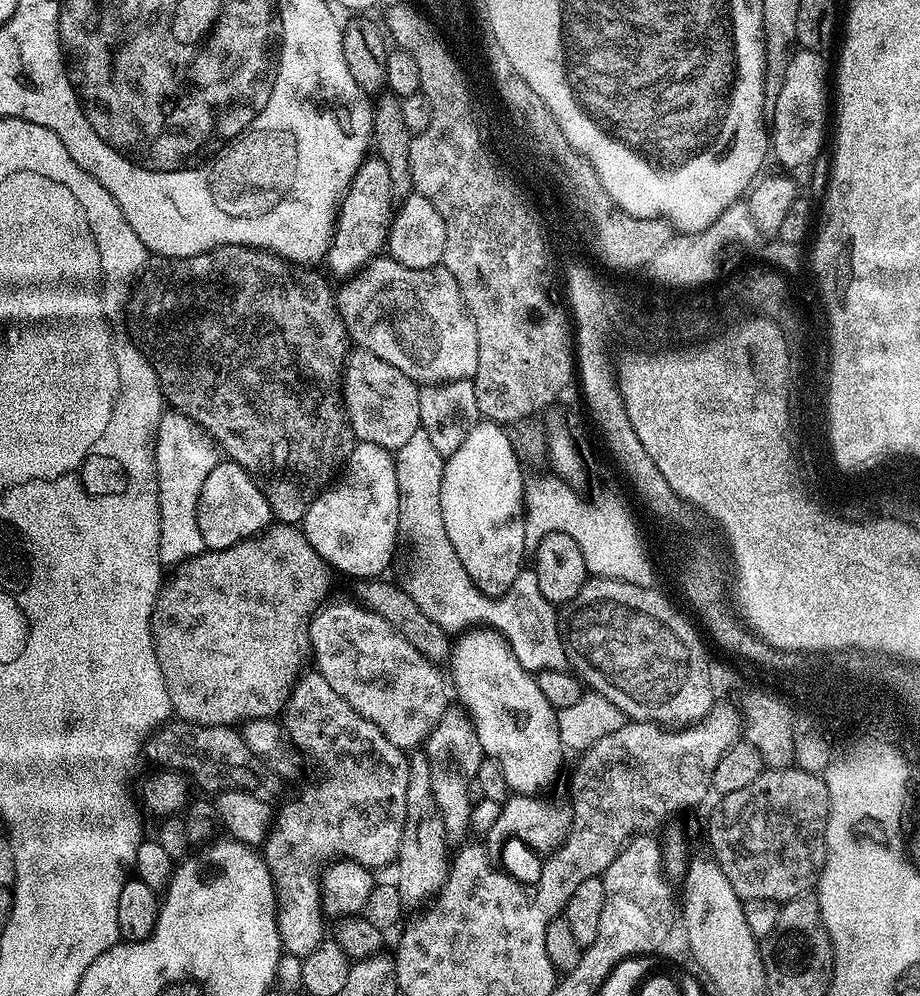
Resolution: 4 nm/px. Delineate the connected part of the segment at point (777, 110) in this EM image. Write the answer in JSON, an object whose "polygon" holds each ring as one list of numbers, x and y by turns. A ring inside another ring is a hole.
{"polygon":[[800,50,789,59,786,74,782,78,782,90,778,93,778,102,774,102,774,110,770,114,770,152,781,164,781,169,800,168,811,165,817,155,825,151,824,127,830,124,830,64,819,52]]}

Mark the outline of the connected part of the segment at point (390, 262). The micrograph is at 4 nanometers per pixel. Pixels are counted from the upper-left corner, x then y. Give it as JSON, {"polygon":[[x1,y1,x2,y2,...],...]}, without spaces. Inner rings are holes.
{"polygon":[[384,254,372,260,352,276,347,277,341,284,344,285,336,292,336,305,353,345,364,348,370,354,382,358,382,362,390,362,390,366,402,370,402,374,406,374,406,378,410,378,418,386,452,385,456,381,472,380,475,377,478,370,478,330,474,330,474,322,464,305,462,290,458,290,458,282,454,282,454,274,450,274,450,270,446,270,443,266,435,268,402,266,397,260,392,259,391,255]]}

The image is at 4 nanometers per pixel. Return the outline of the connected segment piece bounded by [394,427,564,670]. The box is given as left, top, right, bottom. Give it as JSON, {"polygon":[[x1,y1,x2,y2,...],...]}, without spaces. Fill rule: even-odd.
{"polygon":[[422,427,414,430,414,434,406,443,401,448,395,449,394,459,402,520,406,528,412,531,412,542,416,545,417,554,424,556,424,565,417,572,410,573,408,584,406,583,406,591,414,598,414,602,418,602,418,610,422,610,422,614,426,614,430,622,438,622,438,626,442,626,442,630,449,634,467,633,473,627,471,624,480,624,485,620,489,624,487,626,489,629,495,630,507,641,512,648,512,653,520,659,522,667,528,664,528,660,544,660,544,666,548,664,548,660,552,660,550,670,557,670,556,664,560,664,560,648,564,645,564,641,561,625,558,624,552,628,552,624,548,624,548,608,552,603,547,601,540,604,540,608,536,608,536,592,524,592,528,584,537,584,536,575,528,570,521,571,520,577,514,582,515,595,505,594,499,598,489,598,477,590,474,582,470,582,470,574,466,574,466,569,462,566,458,554,454,554,450,534,446,534,446,522,442,522,442,474,446,458,438,454,438,449,430,439,430,434,426,434,426,430]]}

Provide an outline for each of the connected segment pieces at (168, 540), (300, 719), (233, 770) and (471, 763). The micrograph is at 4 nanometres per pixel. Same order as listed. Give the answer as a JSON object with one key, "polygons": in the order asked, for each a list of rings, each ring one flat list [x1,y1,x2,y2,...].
{"polygons":[[[165,410,156,431,156,477,160,507,160,562,179,566,205,551,202,530,198,530,198,496,210,470,220,463,218,445,202,426,181,412]],[[307,670,301,671,296,677,292,691,288,695,288,700,284,703,282,727,285,737,290,741,293,749,299,755,301,752,312,763,312,780,306,781,289,800,282,801,277,812,275,809,274,819,271,821,267,837,262,845,262,855,266,866,272,874,272,880,276,883,276,921,278,922,281,947,287,955,289,952,290,955,296,956,295,958,303,958,309,956,314,950,318,950,318,946,323,944,326,939,326,933,324,933,326,917,324,915,324,905,320,903,322,869,333,863,337,858,356,854,352,852,364,852,362,863,369,870,384,868,387,864,388,867,395,865,397,857,400,855,402,834,406,830,406,790,408,789,408,779,410,778,410,770,408,769,410,760,406,755,405,749,394,746,394,742,390,742,390,738,386,738,386,734,382,734,382,730,378,730,378,726,374,726,374,722,362,718,362,714,358,714,358,710,354,710,354,706,350,706,350,702,346,702,346,698,339,696,330,687,330,682,326,682,326,678,322,678,322,674,315,670,309,670,309,672]],[[172,720,164,725,161,725,160,728,156,729,152,736,150,736,145,743,144,747,144,754,145,757,148,756,155,764,155,767,165,771,174,771,179,772,183,775,186,775,194,784,195,782,204,790,208,792,212,792,211,794,218,794,222,791,227,791,230,788,238,788,242,789,246,792,263,792,262,790,266,790,269,788,270,784,268,782,269,778,272,778,267,765,264,762,257,758,253,751,250,750,248,746,246,746,241,733,231,725,226,727,222,726,198,726,197,724,190,723,188,721,181,721,181,720]],[[451,705,443,712,442,718,435,724,434,730,424,744,424,754,431,768,431,789,434,800,443,815,443,825,446,826,450,838,467,834,471,824,469,816,472,813,473,801,469,798,469,788,475,783,478,768,484,760,478,729,470,714,459,705]]]}

